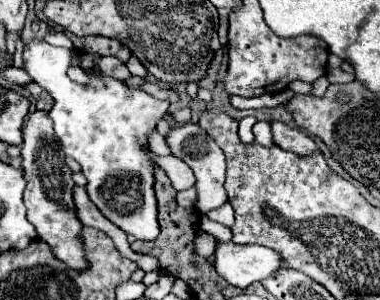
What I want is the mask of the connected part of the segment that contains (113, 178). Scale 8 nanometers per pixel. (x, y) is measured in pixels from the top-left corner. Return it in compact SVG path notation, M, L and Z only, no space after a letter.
M31 41L23 49L23 65L25 71L35 79L37 85L49 91L49 95L55 99L53 109L49 111L49 117L55 123L57 139L67 155L71 155L83 169L83 175L87 177L87 193L91 201L99 207L99 211L113 221L117 227L121 227L127 235L135 239L157 239L159 235L159 223L157 223L157 199L153 193L153 157L145 151L141 151L141 143L147 139L147 135L155 129L155 123L163 119L167 113L169 103L151 97L149 93L141 89L129 89L117 79L111 79L103 73L99 73L99 79L93 77L87 87L77 85L67 77L65 67L65 49L51 47L45 41Z

